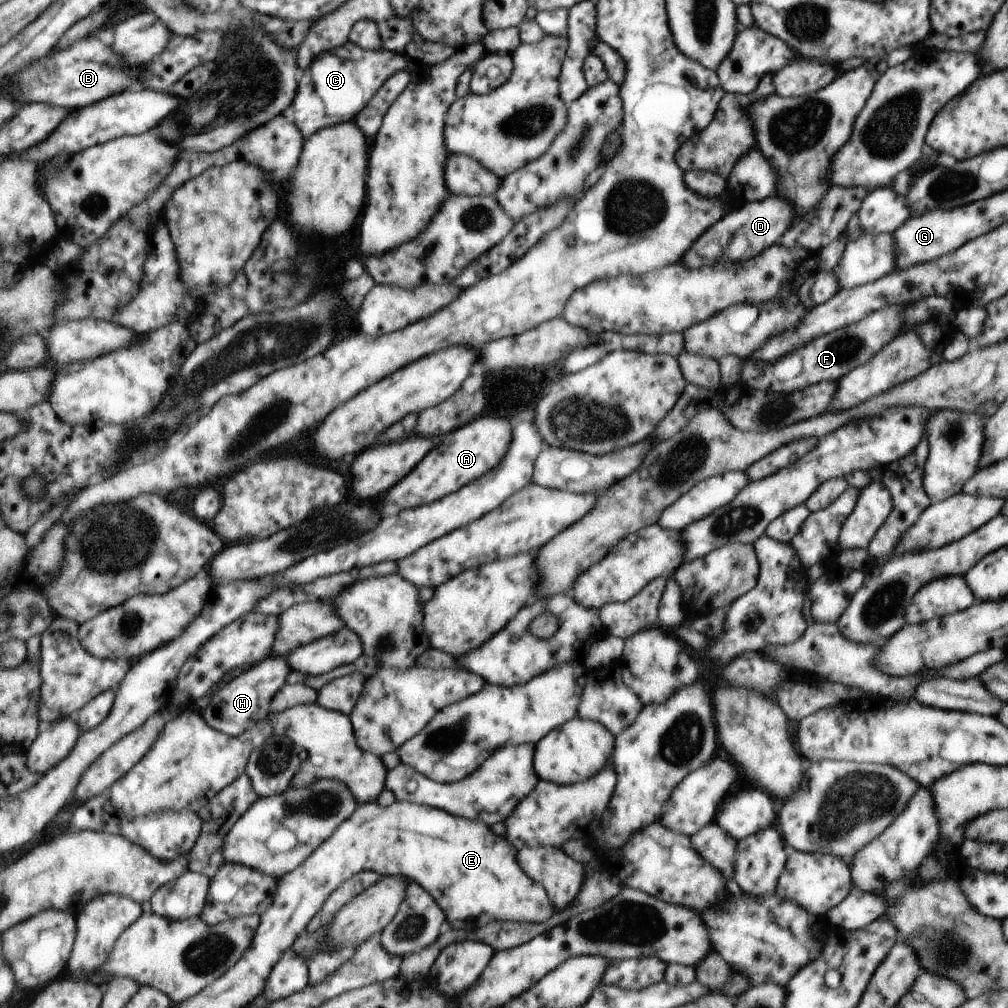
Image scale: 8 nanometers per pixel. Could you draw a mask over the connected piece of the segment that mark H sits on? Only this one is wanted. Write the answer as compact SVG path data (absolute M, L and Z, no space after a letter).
M272 654L247 672L243 672L241 676L237 676L233 682L223 686L223 690L215 694L215 700L211 700L211 704L203 710L203 718L211 726L215 726L215 730L223 730L223 733L235 737L243 735L267 721L275 696L288 684L292 672L293 668L287 656Z

